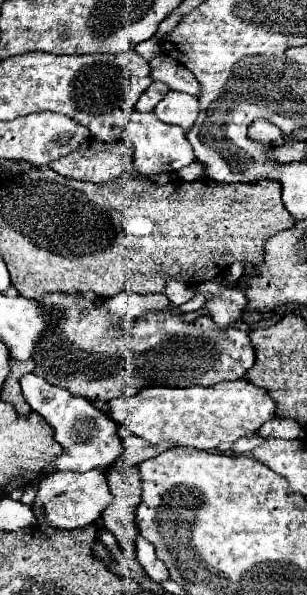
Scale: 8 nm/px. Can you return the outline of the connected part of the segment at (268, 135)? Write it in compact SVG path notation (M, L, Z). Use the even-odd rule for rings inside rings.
M256 119L248 129L248 137L262 139L262 143L266 143L266 145L284 145L284 135L282 135L280 127L276 127L274 123L270 123L266 119Z

